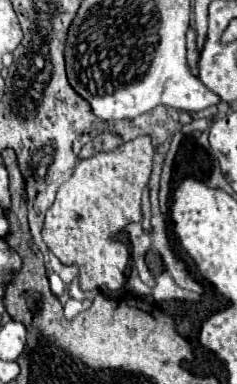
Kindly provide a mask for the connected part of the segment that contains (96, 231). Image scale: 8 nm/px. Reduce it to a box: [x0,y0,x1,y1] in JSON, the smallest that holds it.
[42,136,154,292]

